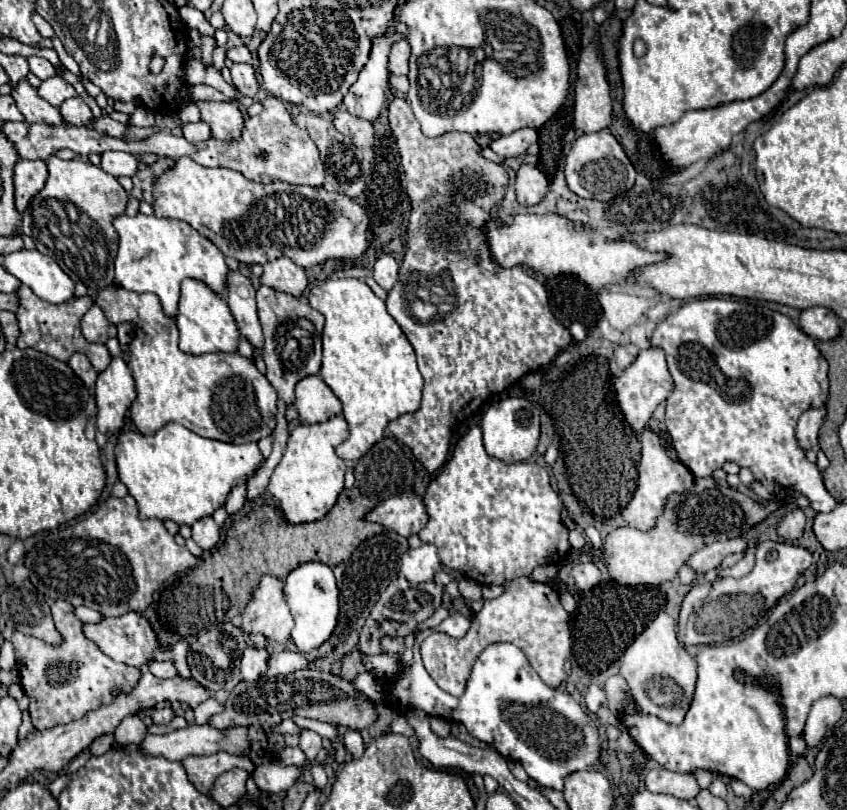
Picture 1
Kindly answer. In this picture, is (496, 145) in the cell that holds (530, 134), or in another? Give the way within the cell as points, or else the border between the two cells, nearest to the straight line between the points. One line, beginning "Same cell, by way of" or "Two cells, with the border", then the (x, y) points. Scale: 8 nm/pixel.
Same cell, by way of (518, 135)

